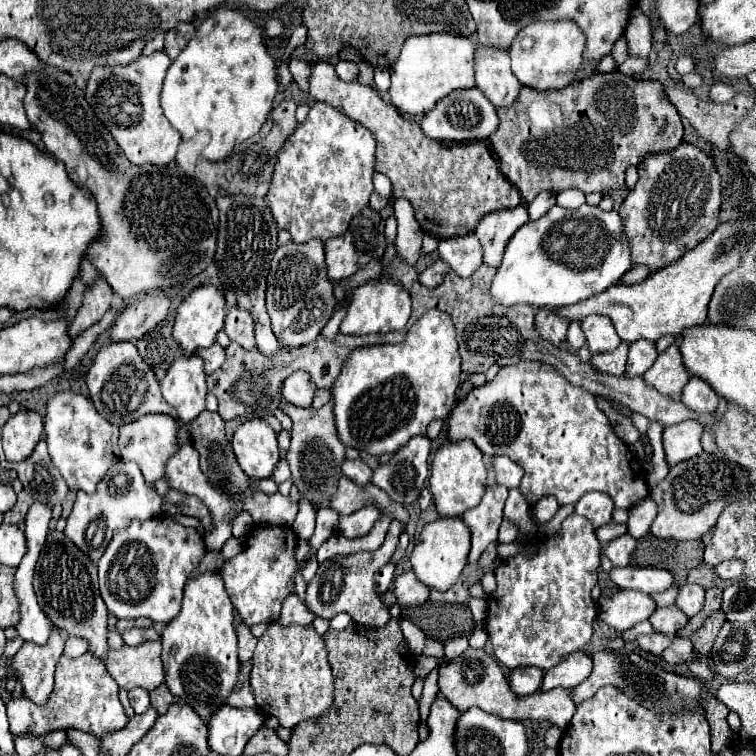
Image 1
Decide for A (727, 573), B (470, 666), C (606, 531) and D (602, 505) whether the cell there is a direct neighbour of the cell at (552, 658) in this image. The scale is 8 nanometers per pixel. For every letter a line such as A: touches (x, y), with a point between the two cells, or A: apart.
A: apart
B: touches (496, 661)
C: touches (598, 539)
D: touches (585, 519)

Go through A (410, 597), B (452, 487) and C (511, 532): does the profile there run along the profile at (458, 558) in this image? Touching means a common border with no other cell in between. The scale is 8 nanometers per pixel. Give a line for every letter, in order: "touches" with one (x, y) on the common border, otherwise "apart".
A: touches (419, 580)
B: touches (450, 517)
C: apart

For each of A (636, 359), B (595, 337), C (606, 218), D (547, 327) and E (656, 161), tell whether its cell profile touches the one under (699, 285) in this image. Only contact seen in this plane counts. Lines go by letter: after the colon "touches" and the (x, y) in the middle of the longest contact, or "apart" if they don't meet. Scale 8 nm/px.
A: touches (645, 339)
B: touches (608, 320)
C: touches (588, 297)
D: touches (561, 315)
E: touches (686, 251)

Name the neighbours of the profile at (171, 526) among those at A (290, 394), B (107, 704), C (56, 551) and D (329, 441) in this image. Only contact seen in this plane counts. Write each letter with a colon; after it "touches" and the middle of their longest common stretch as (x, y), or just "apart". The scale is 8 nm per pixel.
A: apart
B: apart
C: touches (102, 599)
D: apart

